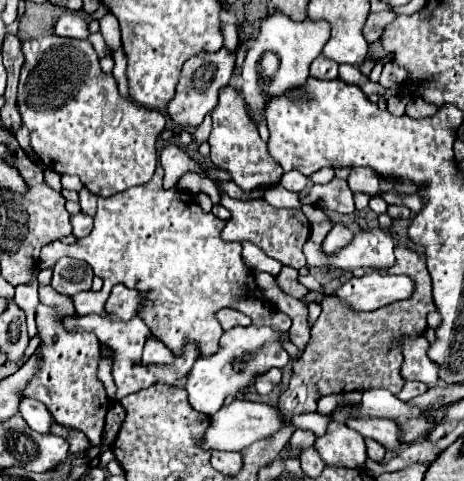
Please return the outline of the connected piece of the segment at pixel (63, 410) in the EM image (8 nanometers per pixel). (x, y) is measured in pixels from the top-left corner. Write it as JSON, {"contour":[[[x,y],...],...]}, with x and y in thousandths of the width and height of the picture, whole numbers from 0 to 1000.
{"contour":[[[95,632],[78,640],[78,674],[91,707],[86,719],[95,753],[52,819],[69,832],[91,836],[125,881],[181,898],[190,915],[203,927],[211,927],[224,902],[224,865],[237,848],[237,827],[228,823],[224,798],[211,786],[211,757],[216,757],[211,703],[194,690],[142,690],[121,653]]]}

